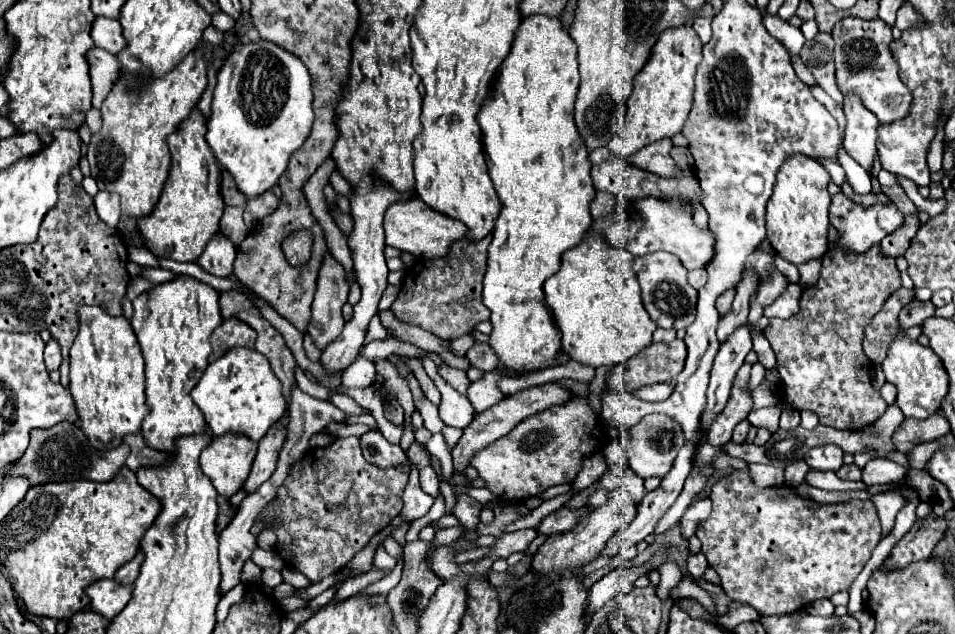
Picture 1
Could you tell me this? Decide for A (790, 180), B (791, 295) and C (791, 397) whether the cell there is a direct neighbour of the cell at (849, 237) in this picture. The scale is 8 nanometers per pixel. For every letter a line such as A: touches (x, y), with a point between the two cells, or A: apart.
A: touches (828, 210)
B: apart
C: touches (856, 251)

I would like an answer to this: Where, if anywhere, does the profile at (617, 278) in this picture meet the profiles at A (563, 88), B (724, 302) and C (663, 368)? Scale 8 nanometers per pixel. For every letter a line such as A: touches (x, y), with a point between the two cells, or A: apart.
A: touches (544, 291)
B: apart
C: touches (634, 355)

